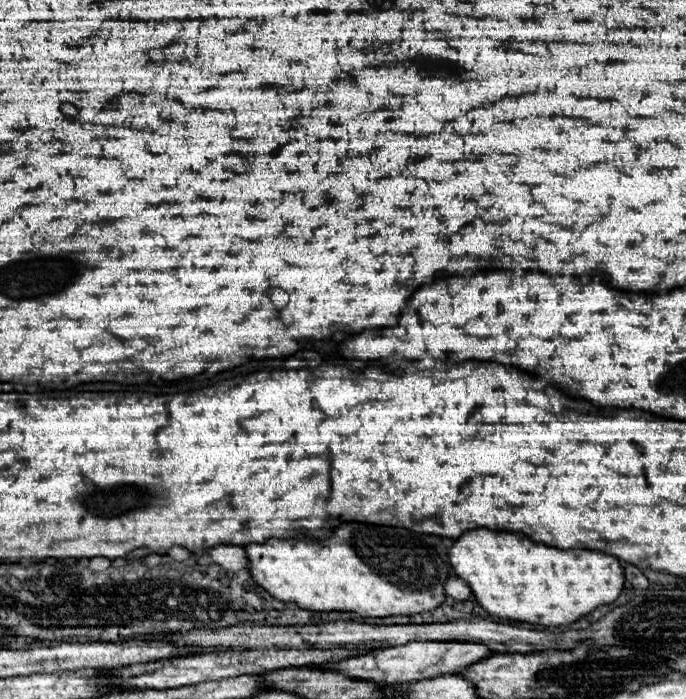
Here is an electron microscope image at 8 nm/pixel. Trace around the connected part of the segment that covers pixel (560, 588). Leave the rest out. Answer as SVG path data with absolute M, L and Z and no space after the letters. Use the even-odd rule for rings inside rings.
M465 532L449 550L449 562L491 616L541 626L577 622L597 606L615 602L625 584L623 568L611 554L559 550L513 532Z

